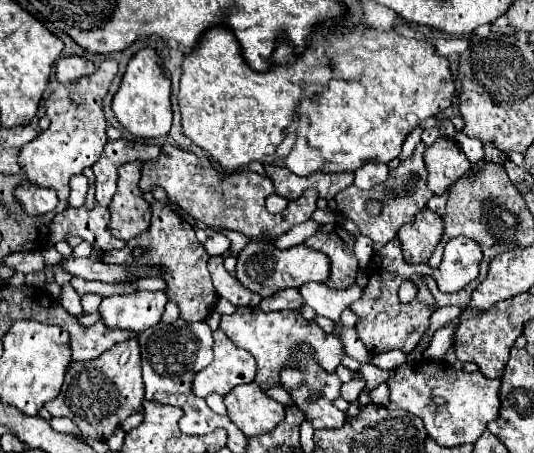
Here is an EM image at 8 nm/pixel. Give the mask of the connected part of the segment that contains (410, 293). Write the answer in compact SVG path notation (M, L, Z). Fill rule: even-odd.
M406 280L406 282L402 282L402 286L400 286L400 302L410 302L410 300L414 300L416 298L416 294L418 294L418 288L416 288L416 284L412 282L412 280Z

